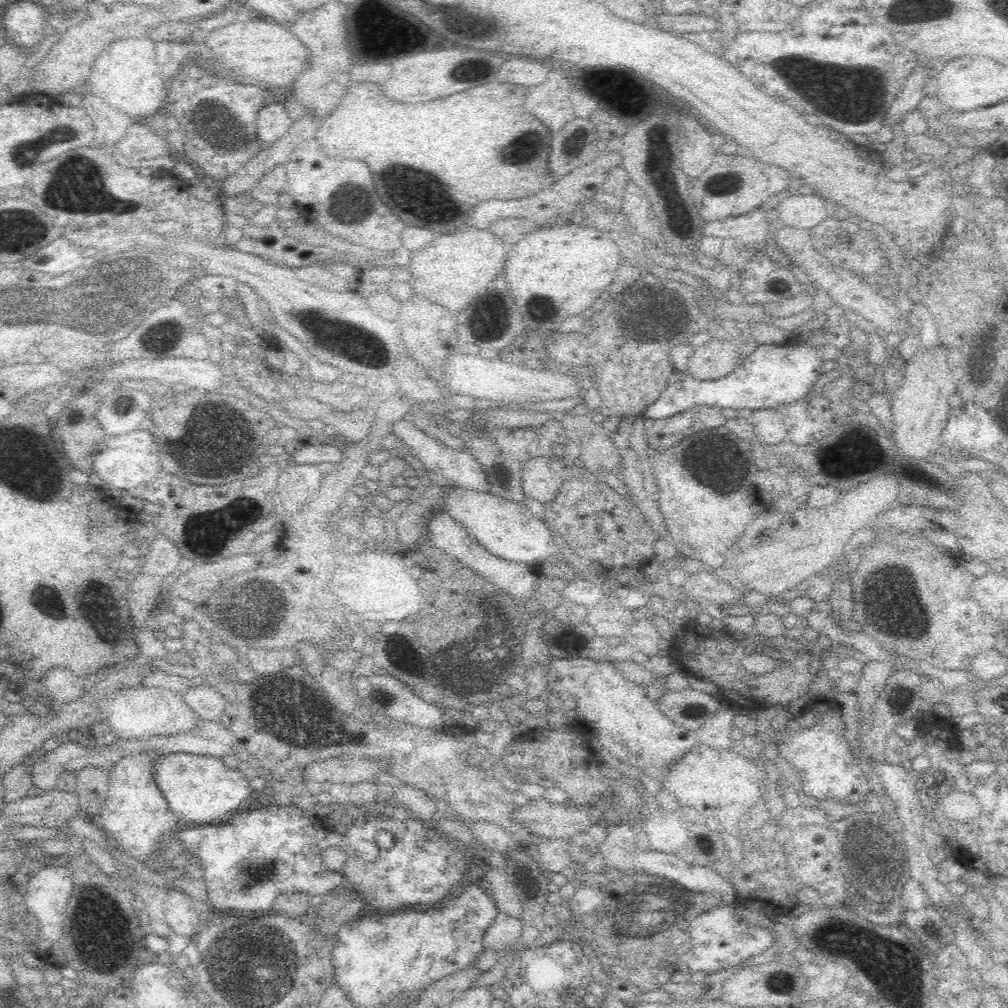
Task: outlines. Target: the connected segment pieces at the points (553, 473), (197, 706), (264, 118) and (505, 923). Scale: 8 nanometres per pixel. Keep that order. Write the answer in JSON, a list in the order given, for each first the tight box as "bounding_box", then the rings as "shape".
[{"bounding_box":[521,455,562,502],"shape":[[[547,455],[526,462],[521,472],[524,494],[540,502],[550,502],[556,494],[559,494],[558,490],[562,486],[562,476],[560,476],[562,466],[558,460],[556,456],[548,458]]]},{"bounding_box":[184,686,224,720],"shape":[[[210,686],[192,688],[184,694],[184,702],[194,710],[200,720],[216,720],[224,710],[223,697]]]},{"bounding_box":[258,104,290,150],"shape":[[[268,104],[258,112],[258,138],[260,138],[260,148],[268,150],[272,144],[276,144],[283,139],[284,134],[290,128],[290,118],[286,114],[286,108],[282,104]]]},{"bounding_box":[483,911,523,952],"shape":[[[499,911],[492,926],[488,928],[483,936],[484,946],[486,949],[502,952],[516,944],[523,930],[521,919]]]}]

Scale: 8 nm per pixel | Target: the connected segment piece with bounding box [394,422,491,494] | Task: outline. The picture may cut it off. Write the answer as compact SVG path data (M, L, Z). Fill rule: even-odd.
M398 422L398 426L394 426L394 432L404 440L404 444L410 446L412 454L421 460L422 466L427 472L444 476L446 480L450 480L454 488L462 488L463 490L468 488L468 490L490 494L488 488L490 488L491 482L489 482L488 475L483 466L472 455L468 454L468 450L464 453L464 451L450 449L437 439L420 432L418 428L410 428L406 422Z

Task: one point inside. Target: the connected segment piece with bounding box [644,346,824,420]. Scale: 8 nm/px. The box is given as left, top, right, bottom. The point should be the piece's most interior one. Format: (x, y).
(780, 376)

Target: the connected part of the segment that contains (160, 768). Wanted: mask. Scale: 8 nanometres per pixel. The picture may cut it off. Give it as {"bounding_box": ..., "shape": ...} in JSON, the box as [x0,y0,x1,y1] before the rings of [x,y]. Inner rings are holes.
{"bounding_box":[156,754,248,826],"shape":[[[166,754],[156,760],[156,784],[164,794],[168,808],[176,814],[180,824],[204,826],[218,824],[226,818],[228,812],[236,810],[248,798],[248,780],[244,780],[236,770],[226,768],[220,760],[210,756],[194,756],[194,754]]]}

